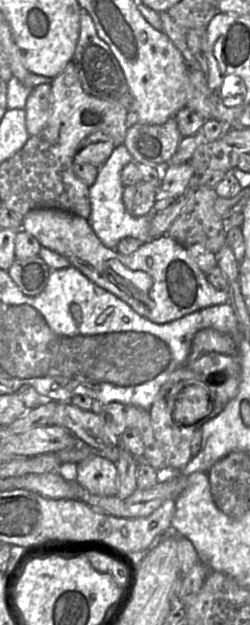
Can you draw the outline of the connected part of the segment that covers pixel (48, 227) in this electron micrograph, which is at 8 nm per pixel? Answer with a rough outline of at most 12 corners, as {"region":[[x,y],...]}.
{"region":[[83,217],[22,229],[156,324],[228,302],[166,234],[128,255]]}

